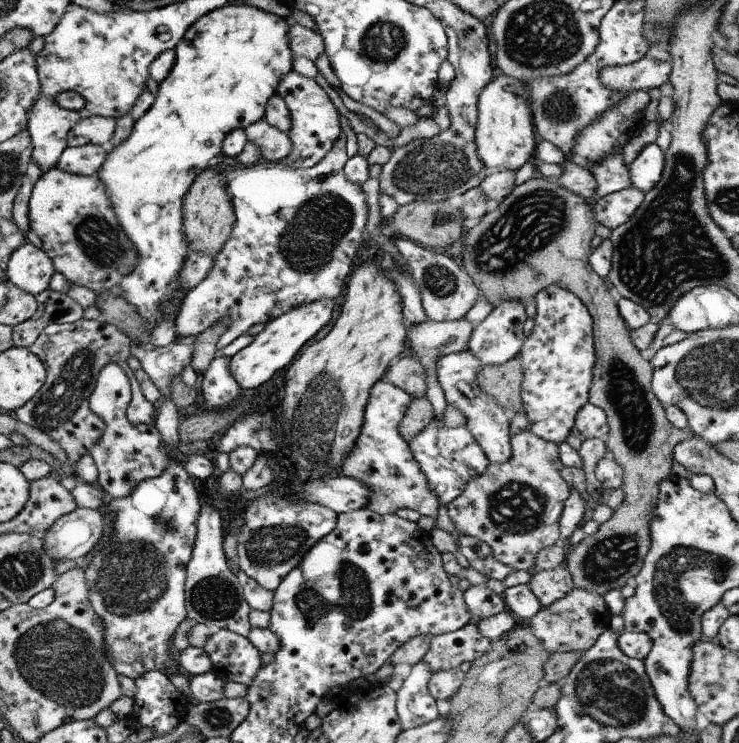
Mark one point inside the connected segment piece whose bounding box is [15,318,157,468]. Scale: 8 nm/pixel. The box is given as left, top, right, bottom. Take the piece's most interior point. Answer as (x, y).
(73, 354)

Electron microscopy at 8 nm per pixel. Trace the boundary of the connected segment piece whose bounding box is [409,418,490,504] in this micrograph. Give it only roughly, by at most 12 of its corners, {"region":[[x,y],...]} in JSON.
{"region":[[434,418],[409,447],[439,504],[489,458],[468,427]]}

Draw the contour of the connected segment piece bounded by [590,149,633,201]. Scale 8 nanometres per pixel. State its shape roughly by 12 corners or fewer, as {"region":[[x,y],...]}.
{"region":[[621,149],[590,169],[593,197],[633,186]]}

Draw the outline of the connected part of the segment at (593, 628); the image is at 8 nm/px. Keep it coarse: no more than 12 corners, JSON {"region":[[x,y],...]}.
{"region":[[574,587],[529,627],[552,653],[586,652],[612,614]]}

